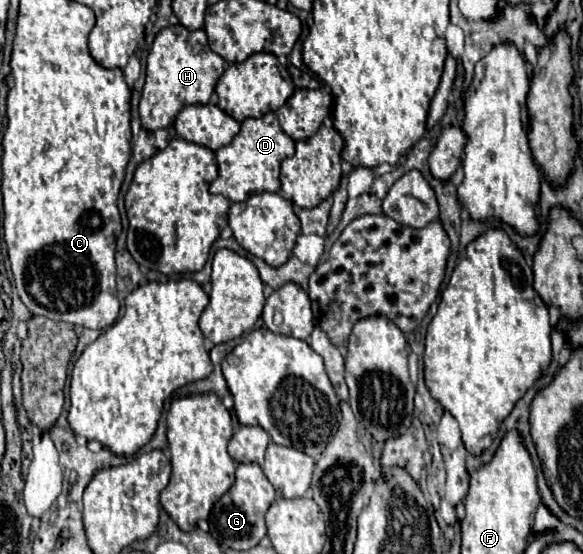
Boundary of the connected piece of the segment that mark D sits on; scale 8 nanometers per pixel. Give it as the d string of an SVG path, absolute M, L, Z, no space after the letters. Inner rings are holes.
M274 113L262 117L250 117L242 121L240 133L232 139L230 145L224 145L216 151L218 159L218 177L210 183L210 193L224 195L230 201L244 201L246 195L260 191L280 191L280 163L286 157L292 157L294 141L282 131Z

